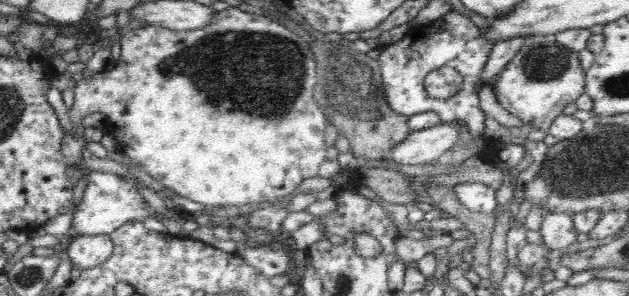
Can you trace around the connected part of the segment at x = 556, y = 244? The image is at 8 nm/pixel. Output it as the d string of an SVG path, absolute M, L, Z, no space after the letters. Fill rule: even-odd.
M548 213L543 216L540 239L543 239L546 249L558 251L576 243L578 235L572 216L574 213Z

